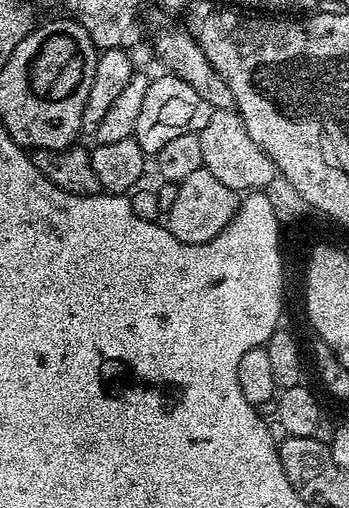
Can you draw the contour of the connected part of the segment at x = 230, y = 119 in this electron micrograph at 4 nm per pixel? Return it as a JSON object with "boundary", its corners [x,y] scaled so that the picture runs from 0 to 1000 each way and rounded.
{"boundary":[[[625,213],[602,224],[602,236],[585,254],[567,260],[579,280],[582,331],[602,335],[625,358],[659,366],[679,382],[711,382],[725,374],[765,372],[765,362],[797,346],[794,329],[777,311],[748,293],[705,252],[682,219],[665,213]]]}

